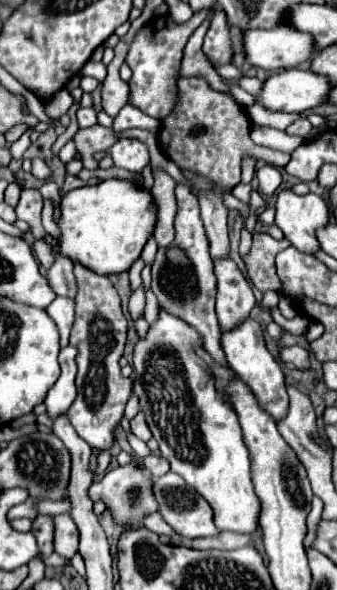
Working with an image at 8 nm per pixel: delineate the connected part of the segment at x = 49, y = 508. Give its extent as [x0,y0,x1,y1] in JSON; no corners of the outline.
[35,498,71,516]

